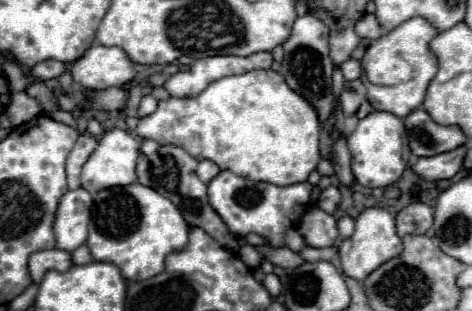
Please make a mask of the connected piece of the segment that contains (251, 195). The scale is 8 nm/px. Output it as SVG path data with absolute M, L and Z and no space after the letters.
M219 172L209 184L209 204L211 208L221 216L221 220L227 224L231 234L235 236L247 236L251 232L261 234L269 240L273 246L283 246L283 232L287 228L293 228L295 222L299 222L299 216L309 206L311 196L311 184L291 184L291 186L275 186L271 182L253 182L247 178L239 178L231 172Z

